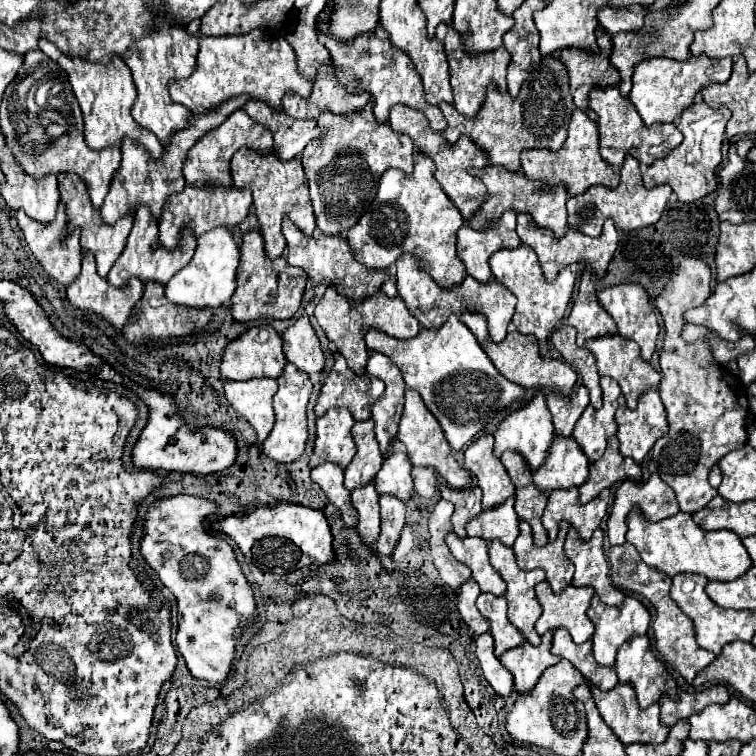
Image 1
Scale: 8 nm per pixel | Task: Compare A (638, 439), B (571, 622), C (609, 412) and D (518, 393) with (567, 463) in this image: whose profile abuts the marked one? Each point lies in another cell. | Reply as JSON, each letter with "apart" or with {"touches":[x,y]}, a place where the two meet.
{"A":"apart","B":"apart","C":{"touches":[580,448]},"D":"apart"}

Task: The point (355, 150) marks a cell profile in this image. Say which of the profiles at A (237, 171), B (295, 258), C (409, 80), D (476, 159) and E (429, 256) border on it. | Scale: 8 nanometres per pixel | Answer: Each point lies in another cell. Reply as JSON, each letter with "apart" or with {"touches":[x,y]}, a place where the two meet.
{"A":{"touches":[309,194]},"B":{"touches":[329,234]},"C":{"touches":[375,116]},"D":{"touches":[404,134]},"E":{"touches":[378,187]}}

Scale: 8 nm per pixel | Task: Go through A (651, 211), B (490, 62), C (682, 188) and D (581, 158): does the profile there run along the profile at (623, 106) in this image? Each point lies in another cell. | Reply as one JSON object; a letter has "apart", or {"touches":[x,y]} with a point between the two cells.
{"A":{"touches":[625,160]},"B":"apart","C":{"touches":[674,147]},"D":{"touches":[599,152]}}

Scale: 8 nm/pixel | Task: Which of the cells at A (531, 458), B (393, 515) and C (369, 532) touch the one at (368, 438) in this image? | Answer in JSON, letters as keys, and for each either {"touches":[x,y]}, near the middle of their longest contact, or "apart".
{"A":"apart","B":"apart","C":{"touches":[361,486]}}

